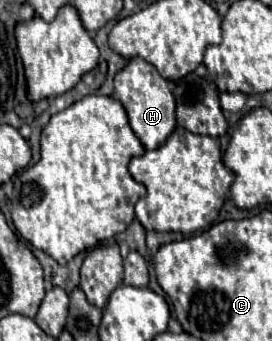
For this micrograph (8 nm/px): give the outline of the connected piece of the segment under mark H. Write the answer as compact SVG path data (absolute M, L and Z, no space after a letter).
M141 57L129 59L129 63L115 75L115 97L121 101L129 115L129 125L141 139L145 149L157 149L175 129L175 99L167 87L167 81L159 71Z

